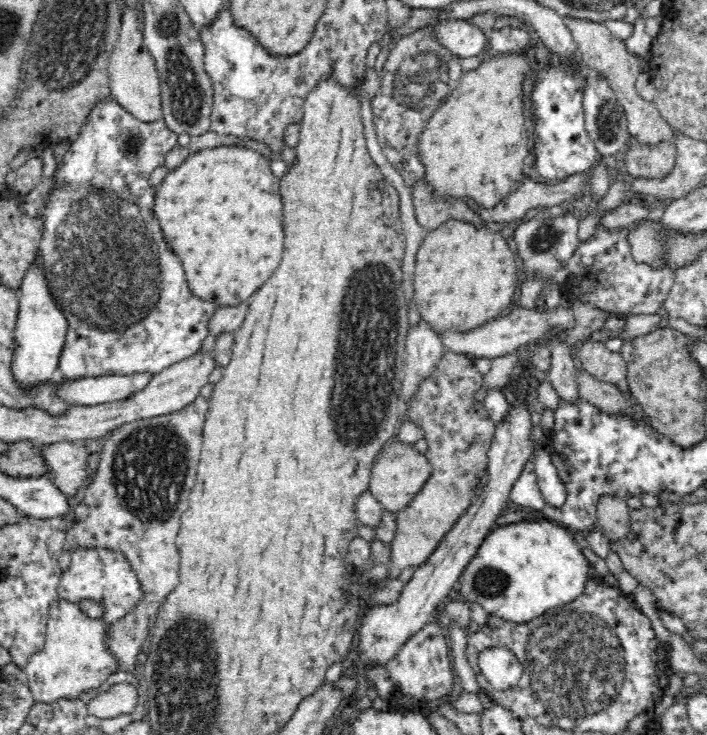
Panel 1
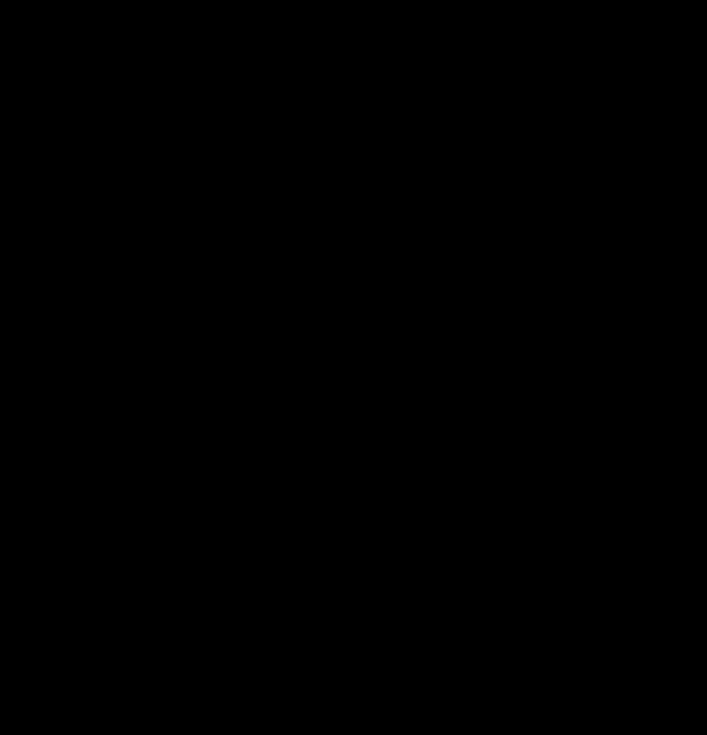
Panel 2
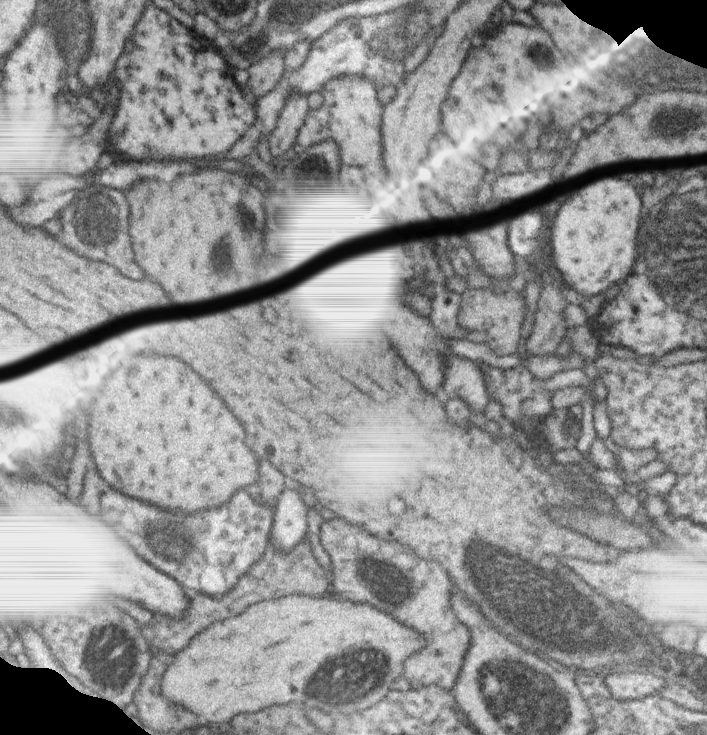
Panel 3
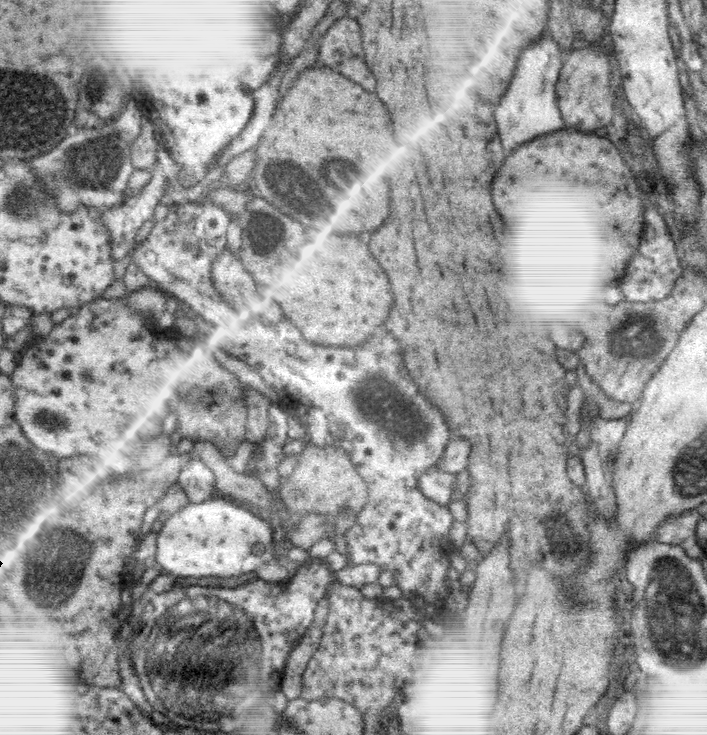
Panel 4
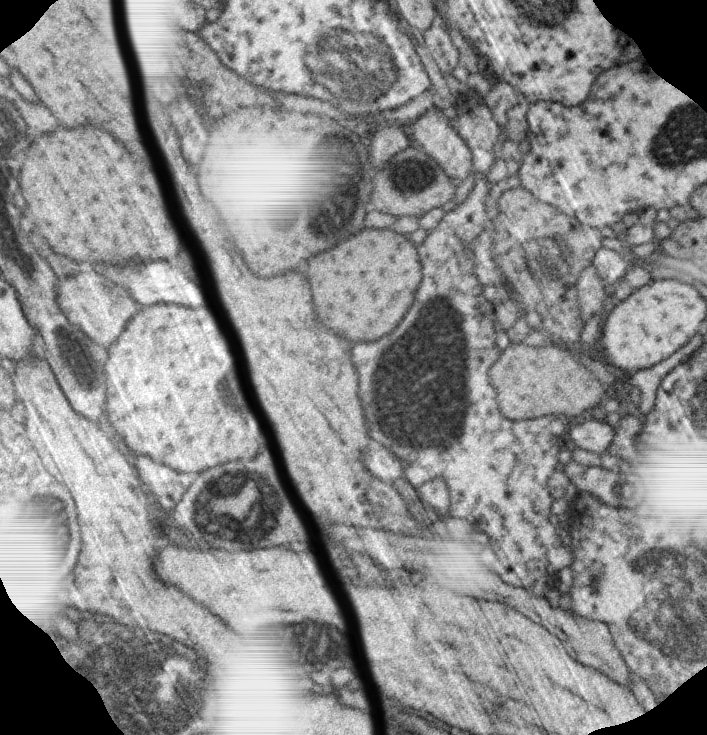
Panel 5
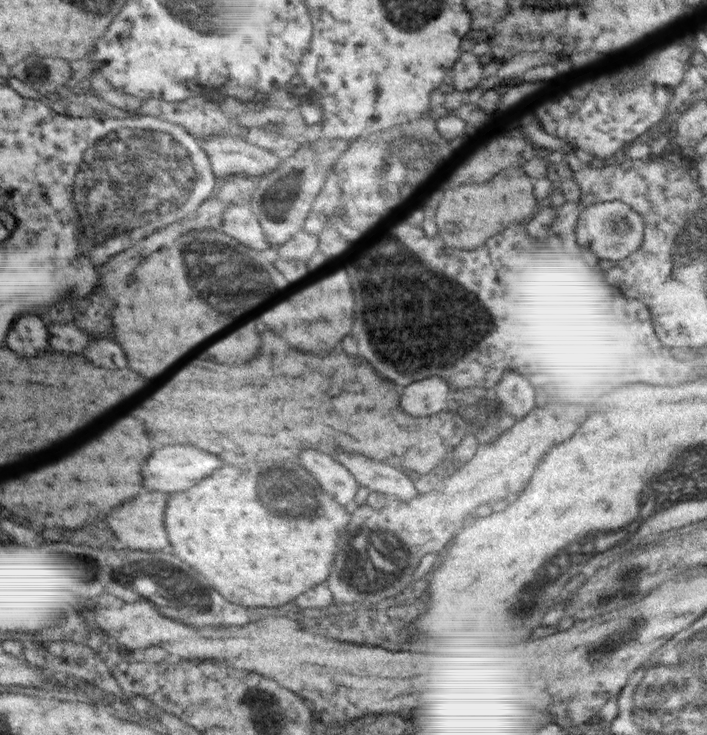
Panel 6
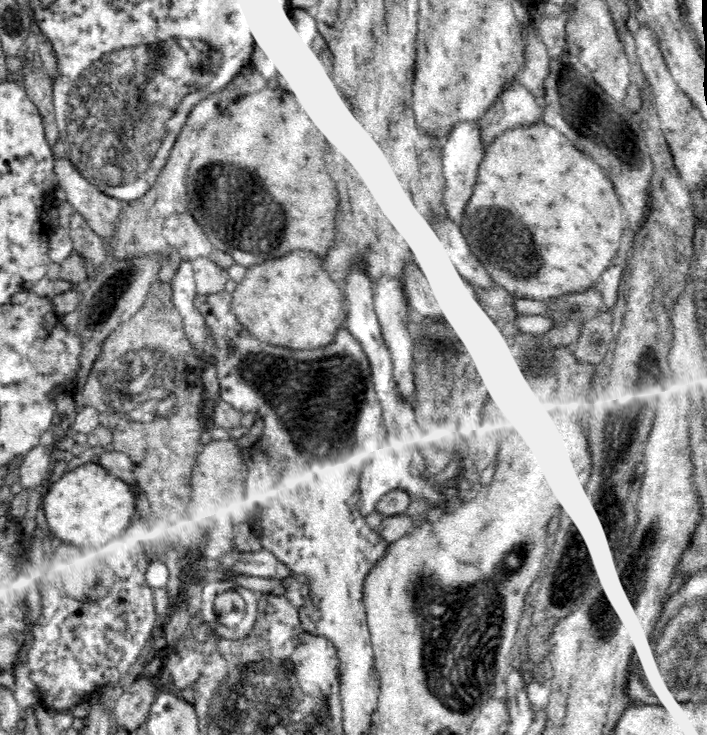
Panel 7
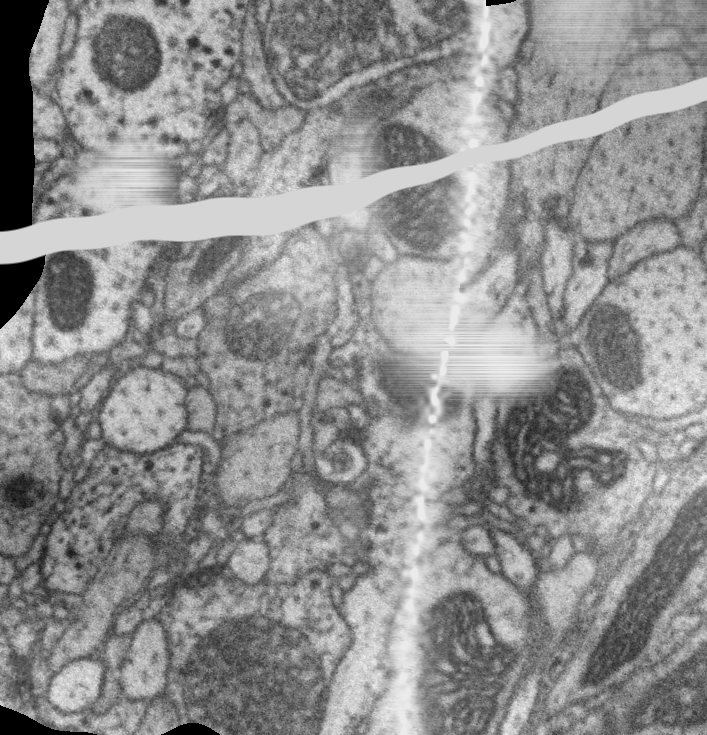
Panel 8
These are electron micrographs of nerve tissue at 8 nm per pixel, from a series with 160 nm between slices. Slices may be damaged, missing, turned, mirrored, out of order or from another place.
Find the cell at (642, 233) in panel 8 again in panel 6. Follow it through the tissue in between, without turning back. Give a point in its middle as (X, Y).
(142, 524)

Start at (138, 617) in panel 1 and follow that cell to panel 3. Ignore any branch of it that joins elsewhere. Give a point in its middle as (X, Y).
(390, 576)

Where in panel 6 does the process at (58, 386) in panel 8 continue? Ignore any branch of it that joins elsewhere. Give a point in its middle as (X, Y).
(487, 0)

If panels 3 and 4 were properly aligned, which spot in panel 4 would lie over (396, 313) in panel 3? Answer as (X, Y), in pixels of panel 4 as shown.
(366, 385)

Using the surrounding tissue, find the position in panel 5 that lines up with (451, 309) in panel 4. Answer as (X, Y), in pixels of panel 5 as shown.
(303, 365)

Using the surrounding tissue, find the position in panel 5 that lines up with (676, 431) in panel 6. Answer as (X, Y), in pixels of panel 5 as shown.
(505, 656)

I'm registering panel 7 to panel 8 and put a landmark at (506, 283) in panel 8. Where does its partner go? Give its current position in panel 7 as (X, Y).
(366, 237)

